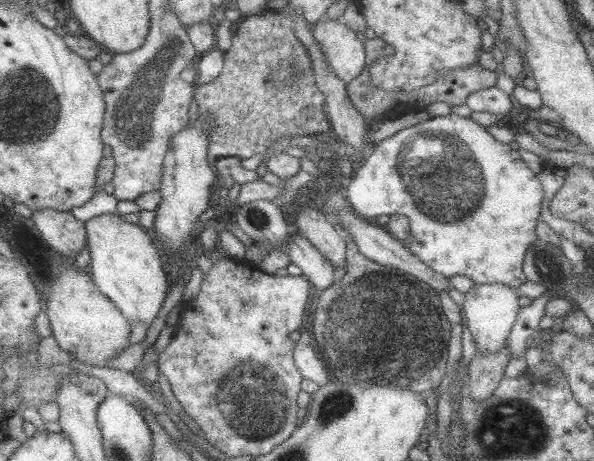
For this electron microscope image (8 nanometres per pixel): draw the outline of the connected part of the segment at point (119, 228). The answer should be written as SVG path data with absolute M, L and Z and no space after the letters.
M116 211L113 213L101 214L85 222L88 231L88 246L90 253L89 272L92 274L97 287L100 288L117 307L121 308L128 319L129 324L142 323L146 329L153 325L157 319L167 291L169 291L169 277L165 272L164 254L155 236L137 223L128 223L123 220L122 215Z

